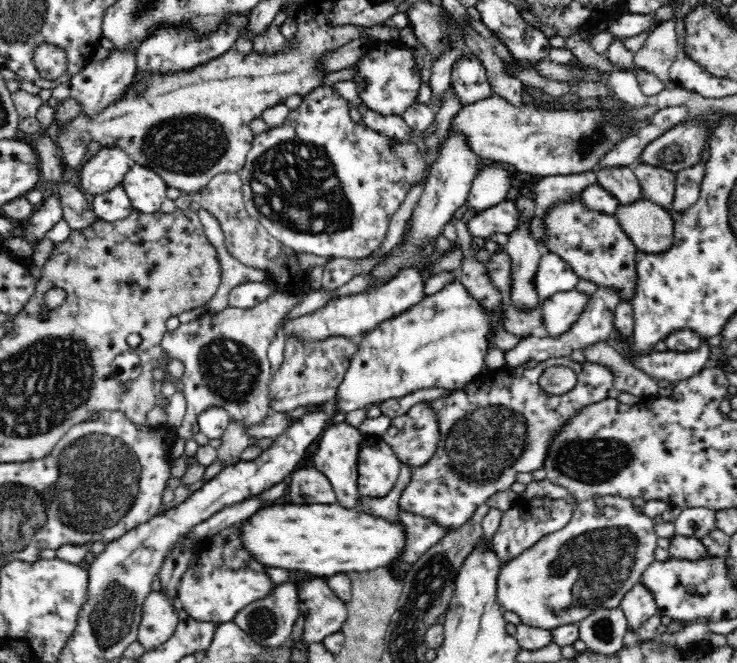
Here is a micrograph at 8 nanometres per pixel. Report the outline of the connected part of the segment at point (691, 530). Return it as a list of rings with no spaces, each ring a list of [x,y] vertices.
[[[706,507],[683,508],[674,528],[680,536],[702,538],[718,528],[718,512]]]

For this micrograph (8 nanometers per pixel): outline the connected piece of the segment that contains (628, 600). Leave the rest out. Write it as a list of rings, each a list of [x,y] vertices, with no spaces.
[[[642,583],[629,590],[619,608],[624,612],[630,629],[637,632],[645,620],[658,614],[654,594]]]

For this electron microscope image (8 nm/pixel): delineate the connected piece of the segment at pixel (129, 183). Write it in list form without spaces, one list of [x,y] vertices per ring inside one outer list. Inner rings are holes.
[[[133,164],[121,182],[132,208],[143,213],[155,213],[166,200],[166,181],[156,172]]]

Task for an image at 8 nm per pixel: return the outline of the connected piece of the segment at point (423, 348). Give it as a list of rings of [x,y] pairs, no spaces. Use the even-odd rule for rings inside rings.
[[[459,280],[447,283],[438,292],[424,296],[400,316],[350,338],[358,345],[358,352],[350,358],[350,367],[336,392],[336,413],[344,411],[348,414],[358,408],[368,410],[374,404],[380,407],[385,400],[422,389],[462,388],[483,371],[488,334],[498,332],[498,324],[506,332],[523,339],[543,333],[540,318],[540,304],[520,311],[514,301],[505,296],[500,306],[486,311]],[[500,314],[503,315],[500,317]]]

